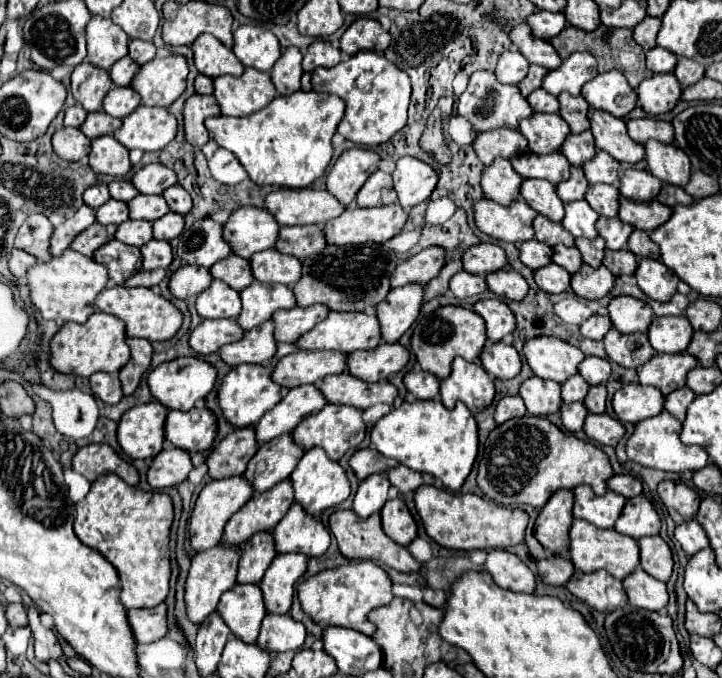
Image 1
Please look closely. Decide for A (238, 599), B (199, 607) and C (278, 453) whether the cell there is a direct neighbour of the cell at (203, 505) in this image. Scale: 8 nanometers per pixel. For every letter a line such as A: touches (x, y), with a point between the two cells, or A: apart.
A: apart
B: touches (207, 549)
C: touches (249, 484)

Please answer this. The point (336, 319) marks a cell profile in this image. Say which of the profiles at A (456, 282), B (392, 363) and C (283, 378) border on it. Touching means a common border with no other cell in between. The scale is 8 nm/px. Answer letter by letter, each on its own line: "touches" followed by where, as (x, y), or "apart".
A: apart
B: touches (363, 349)
C: touches (322, 350)

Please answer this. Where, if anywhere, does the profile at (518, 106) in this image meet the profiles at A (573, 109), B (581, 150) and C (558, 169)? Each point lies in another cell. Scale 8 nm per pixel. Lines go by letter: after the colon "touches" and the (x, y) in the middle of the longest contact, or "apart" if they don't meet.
A: apart
B: apart
C: apart

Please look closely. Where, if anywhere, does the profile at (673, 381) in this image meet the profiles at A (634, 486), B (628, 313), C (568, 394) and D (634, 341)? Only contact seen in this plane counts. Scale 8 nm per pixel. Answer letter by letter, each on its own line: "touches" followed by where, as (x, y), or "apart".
A: apart
B: apart
C: apart
D: touches (646, 361)

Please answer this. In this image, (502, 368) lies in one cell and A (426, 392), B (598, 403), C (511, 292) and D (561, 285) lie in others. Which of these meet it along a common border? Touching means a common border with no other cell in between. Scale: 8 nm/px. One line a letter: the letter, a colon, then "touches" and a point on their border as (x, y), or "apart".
A: apart
B: apart
C: apart
D: apart

